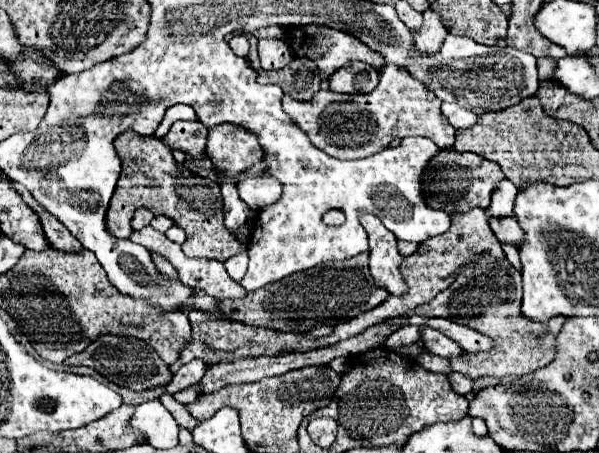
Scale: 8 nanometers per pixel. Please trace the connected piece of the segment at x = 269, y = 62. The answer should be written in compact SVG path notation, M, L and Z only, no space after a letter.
M263 38L258 41L258 55L262 61L262 69L282 69L294 55L292 47L278 38Z

